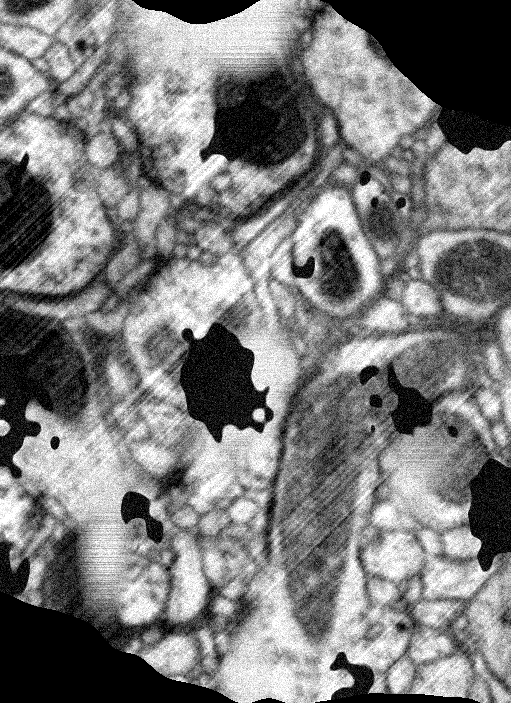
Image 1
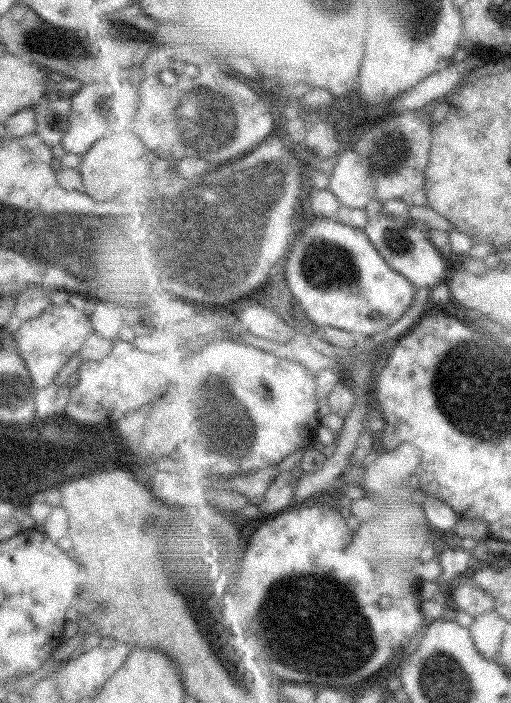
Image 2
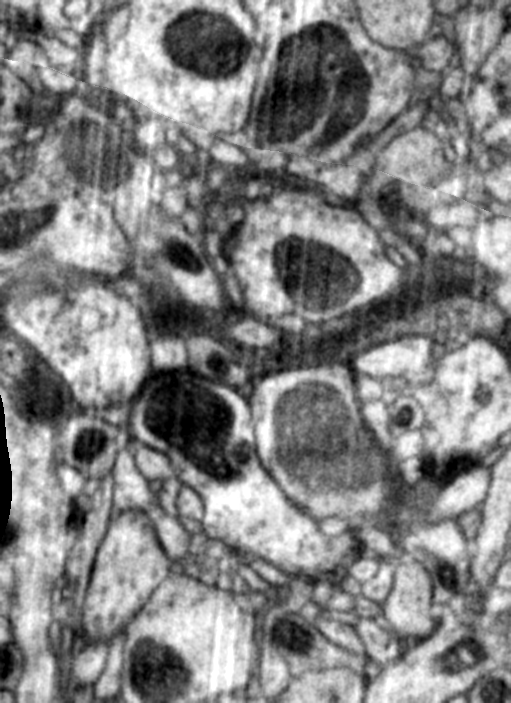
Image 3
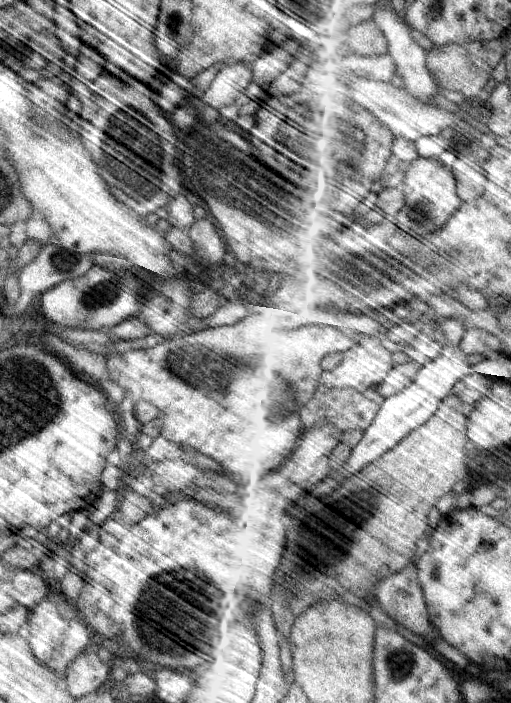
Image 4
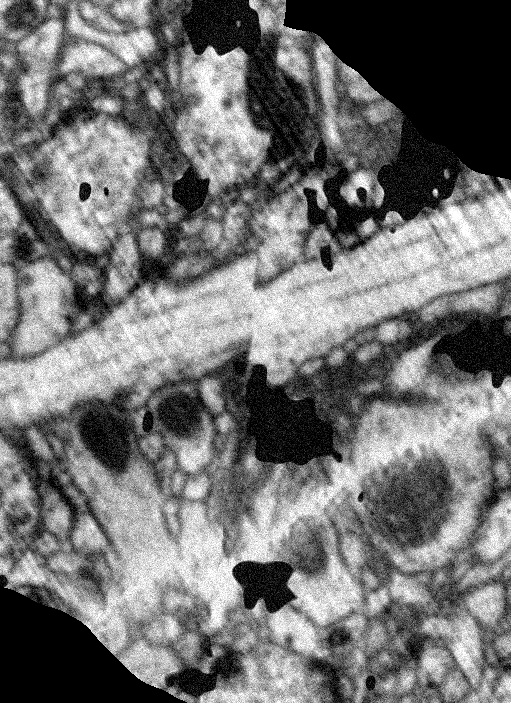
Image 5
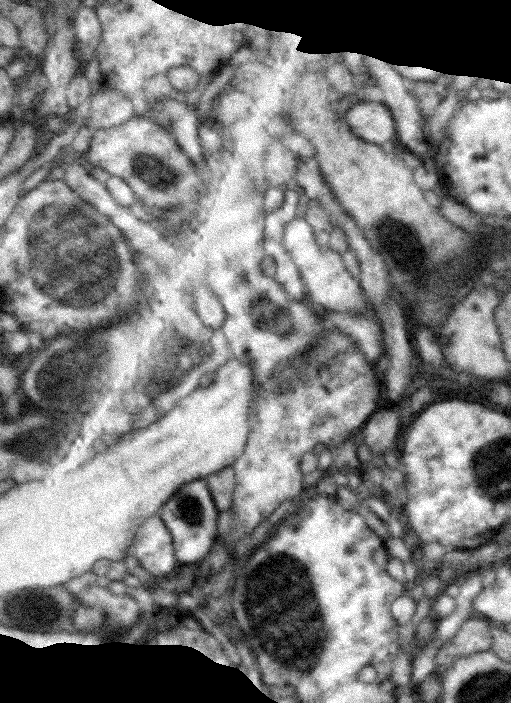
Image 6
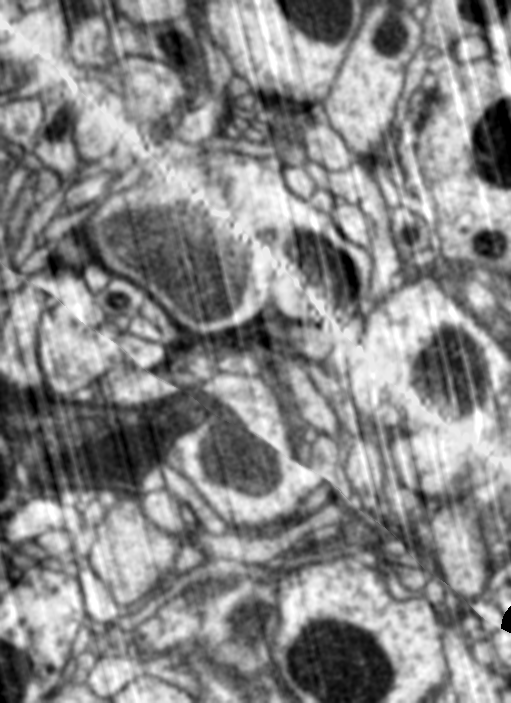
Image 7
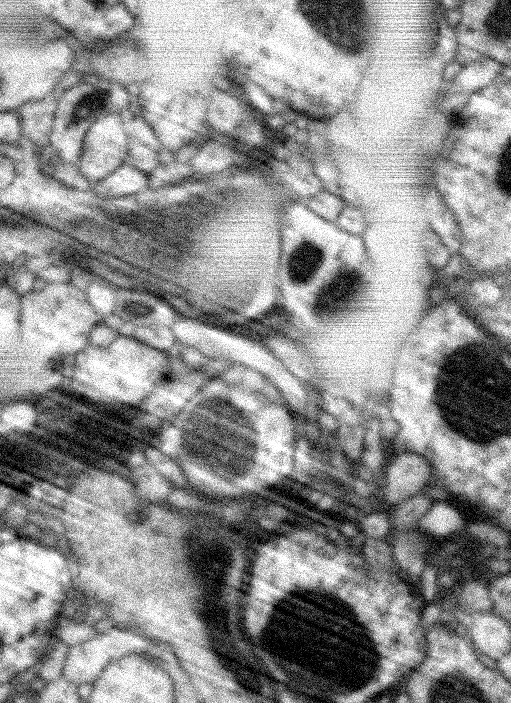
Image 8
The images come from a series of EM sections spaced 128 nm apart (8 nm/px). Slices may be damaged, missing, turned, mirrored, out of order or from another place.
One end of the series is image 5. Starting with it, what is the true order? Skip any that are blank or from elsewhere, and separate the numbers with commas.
5, 6, 4, 1, 2, 8, 7, 3

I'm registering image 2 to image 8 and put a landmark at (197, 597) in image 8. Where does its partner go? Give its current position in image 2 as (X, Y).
(202, 608)

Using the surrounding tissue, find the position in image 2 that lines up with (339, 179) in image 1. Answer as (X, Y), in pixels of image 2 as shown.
(442, 308)

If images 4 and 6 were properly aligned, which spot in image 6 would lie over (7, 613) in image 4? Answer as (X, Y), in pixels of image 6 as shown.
(481, 642)

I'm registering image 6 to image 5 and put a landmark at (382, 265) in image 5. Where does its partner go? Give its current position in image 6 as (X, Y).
(151, 482)

